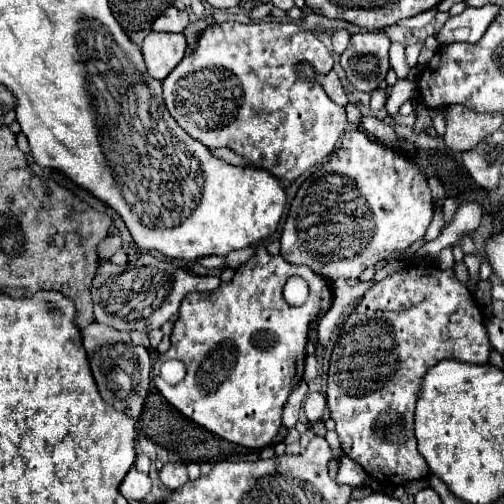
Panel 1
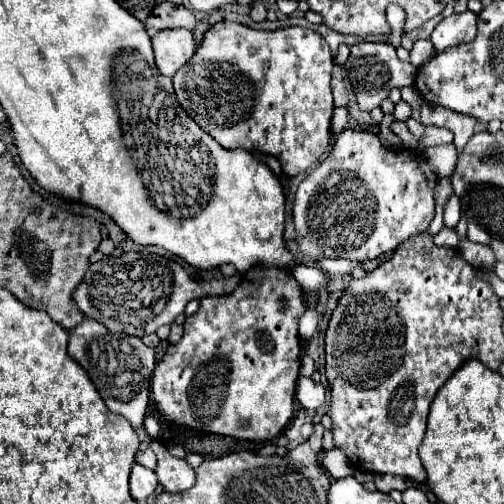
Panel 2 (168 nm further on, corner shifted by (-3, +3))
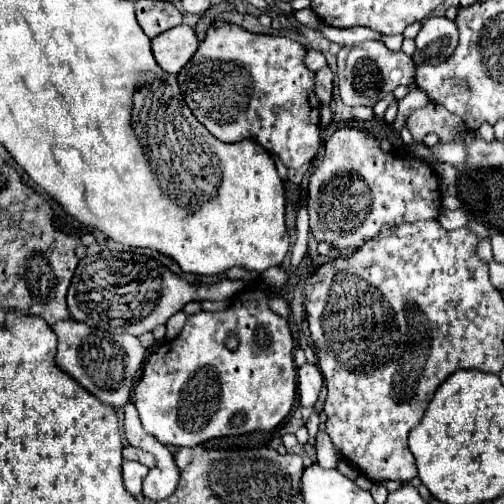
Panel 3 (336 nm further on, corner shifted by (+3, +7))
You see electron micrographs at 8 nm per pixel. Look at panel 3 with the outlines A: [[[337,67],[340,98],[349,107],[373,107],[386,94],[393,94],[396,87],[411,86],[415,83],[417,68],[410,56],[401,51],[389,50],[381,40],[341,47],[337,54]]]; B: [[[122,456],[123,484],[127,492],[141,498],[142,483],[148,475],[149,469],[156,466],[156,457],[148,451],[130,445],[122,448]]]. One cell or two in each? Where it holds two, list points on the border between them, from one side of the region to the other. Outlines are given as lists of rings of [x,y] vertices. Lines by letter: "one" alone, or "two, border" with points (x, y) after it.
A: one
B: two, border (123, 459), (139, 461), (148, 469)

